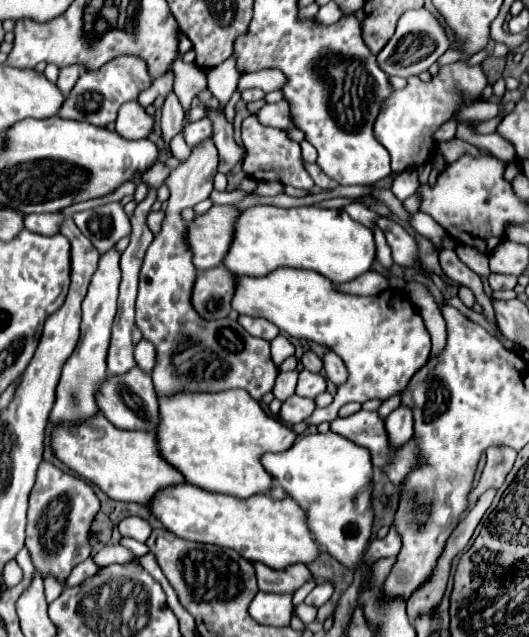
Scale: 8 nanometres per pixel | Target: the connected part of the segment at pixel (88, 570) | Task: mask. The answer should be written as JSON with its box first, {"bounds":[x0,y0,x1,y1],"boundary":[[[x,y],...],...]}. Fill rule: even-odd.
{"bounds":[66,556,100,586],"boundary":[[[90,556],[88,560],[84,560],[82,564],[78,564],[78,566],[72,570],[72,574],[70,574],[70,578],[68,578],[66,586],[76,586],[76,584],[82,584],[86,578],[94,576],[98,570],[100,570],[100,566],[98,566],[98,564],[92,560],[92,556]]]}

